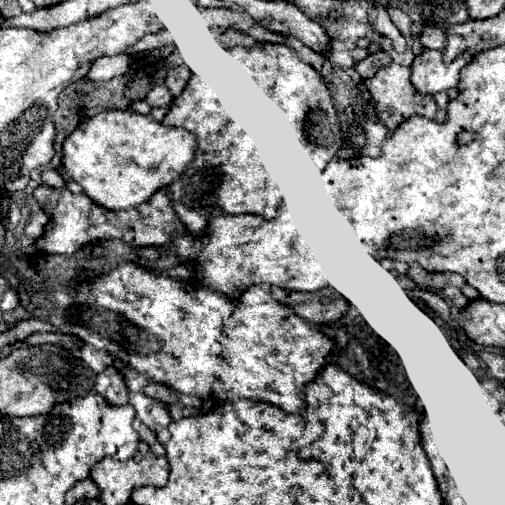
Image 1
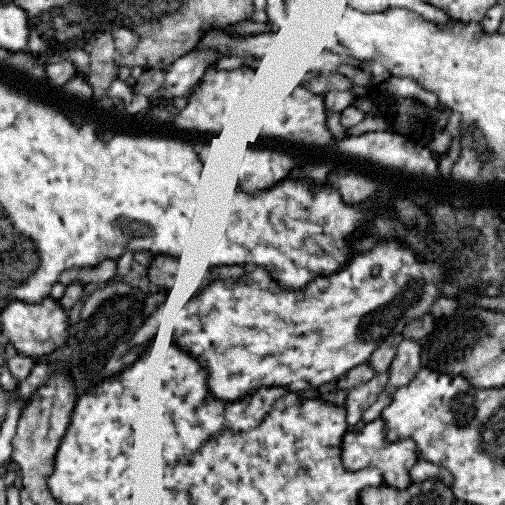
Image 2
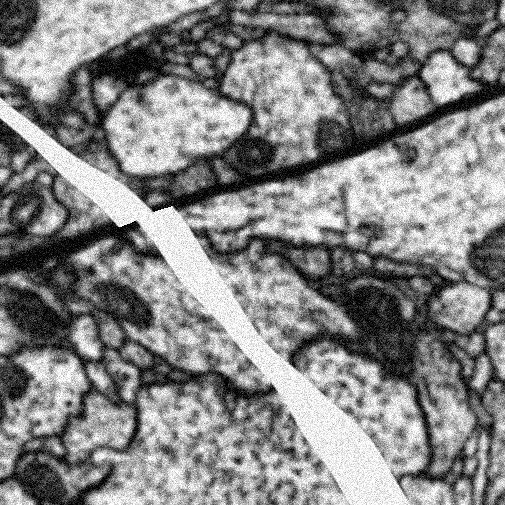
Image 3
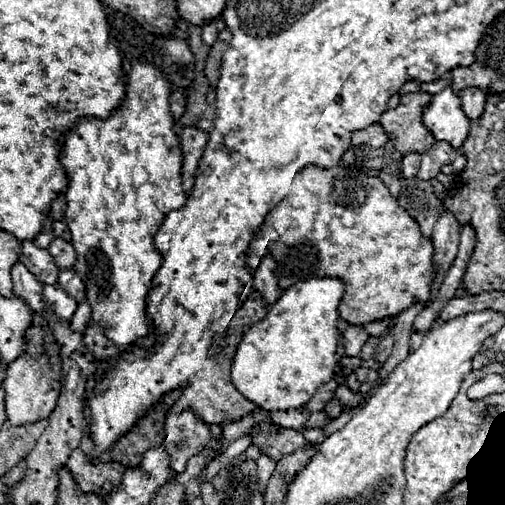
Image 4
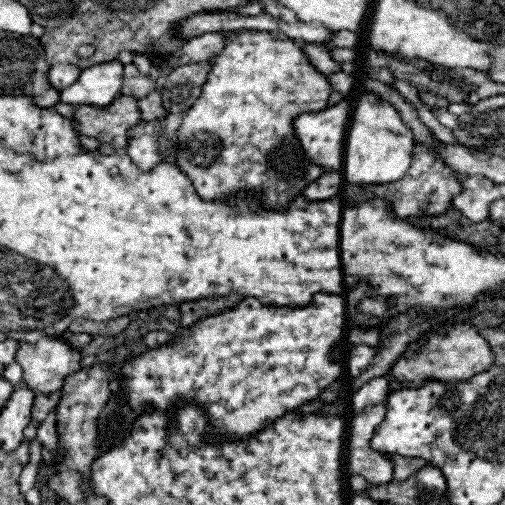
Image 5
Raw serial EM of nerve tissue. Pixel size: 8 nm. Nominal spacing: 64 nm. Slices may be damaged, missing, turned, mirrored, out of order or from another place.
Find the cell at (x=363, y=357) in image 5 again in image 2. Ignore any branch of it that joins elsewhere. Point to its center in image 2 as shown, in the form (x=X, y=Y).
(x=406, y=362)

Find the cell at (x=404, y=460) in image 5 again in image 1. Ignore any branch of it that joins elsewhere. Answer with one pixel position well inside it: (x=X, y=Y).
(x=87, y=489)

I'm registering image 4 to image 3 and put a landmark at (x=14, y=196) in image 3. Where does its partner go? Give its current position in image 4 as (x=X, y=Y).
(x=192, y=458)

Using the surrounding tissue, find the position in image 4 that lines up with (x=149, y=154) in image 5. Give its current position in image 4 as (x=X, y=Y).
(x=368, y=136)

